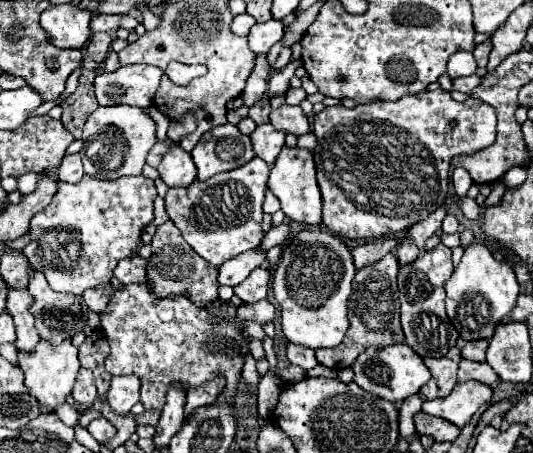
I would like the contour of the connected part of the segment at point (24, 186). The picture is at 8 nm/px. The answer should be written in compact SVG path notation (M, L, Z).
M27 172L27 174L17 178L17 190L21 194L29 194L35 186L37 186L37 174L35 172Z

